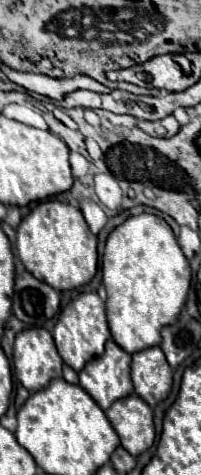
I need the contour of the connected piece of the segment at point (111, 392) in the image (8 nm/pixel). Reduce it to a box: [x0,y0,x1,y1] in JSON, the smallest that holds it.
[79,341,133,411]

